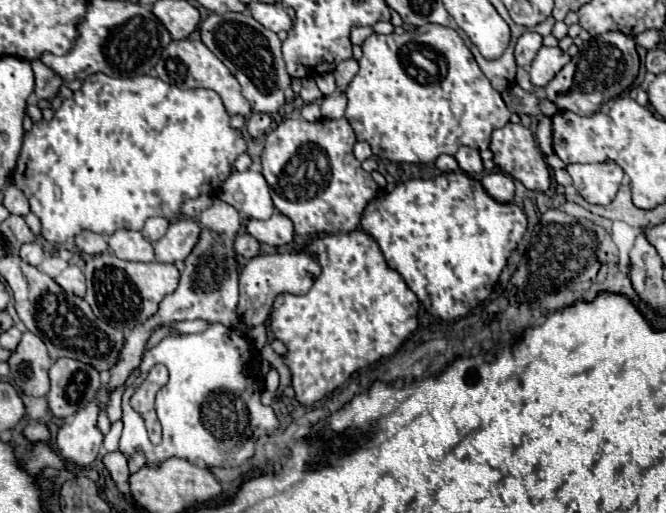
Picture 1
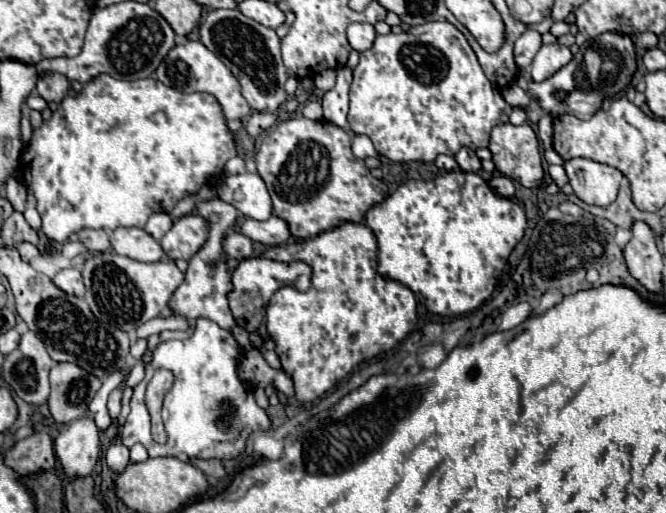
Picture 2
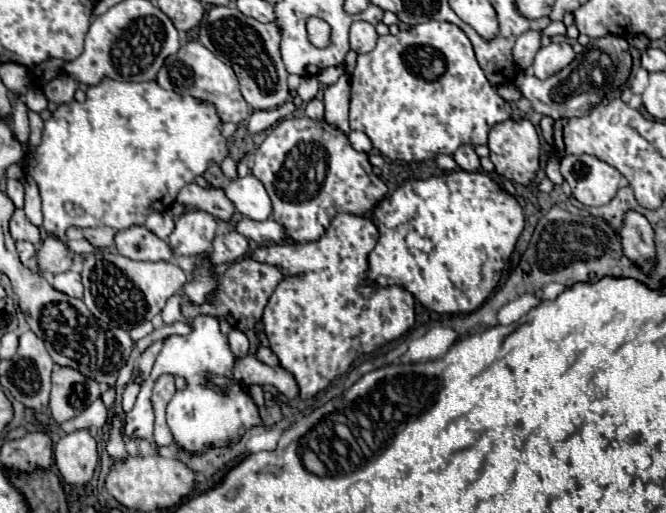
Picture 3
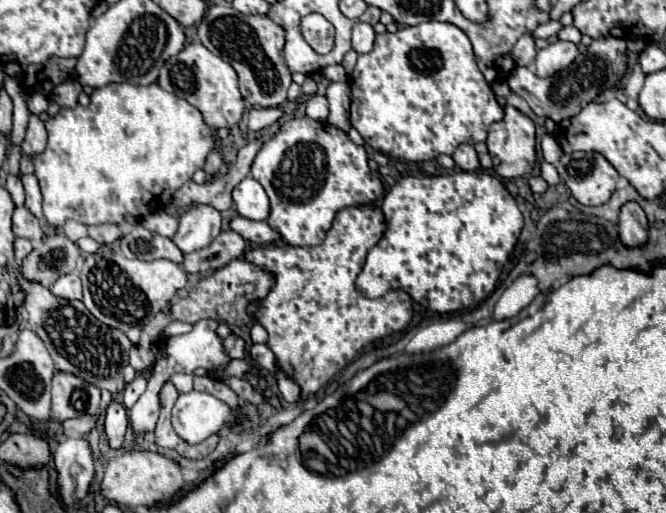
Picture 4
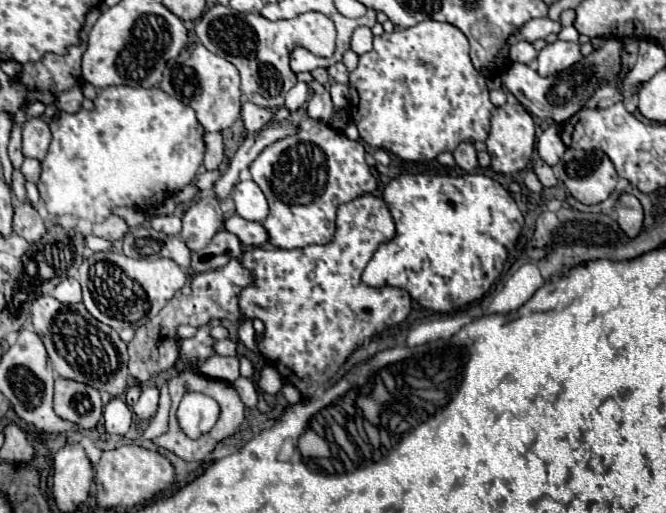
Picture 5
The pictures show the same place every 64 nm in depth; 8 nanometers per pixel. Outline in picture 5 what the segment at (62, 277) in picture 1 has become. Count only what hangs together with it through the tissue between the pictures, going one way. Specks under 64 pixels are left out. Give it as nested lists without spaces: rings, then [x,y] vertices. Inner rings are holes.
[[[66,278],[66,280],[62,280],[62,282],[60,282],[60,284],[54,288],[52,296],[54,296],[56,300],[60,300],[62,304],[82,302],[80,284],[78,284],[78,280],[76,280],[76,278]]]

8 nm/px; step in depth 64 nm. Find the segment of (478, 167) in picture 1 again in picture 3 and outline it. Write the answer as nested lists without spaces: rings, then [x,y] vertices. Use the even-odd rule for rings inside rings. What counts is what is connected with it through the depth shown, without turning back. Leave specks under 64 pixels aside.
[[[460,146],[456,152],[454,152],[454,160],[456,164],[466,170],[466,172],[476,172],[480,170],[480,158],[476,156],[474,148],[472,146]]]

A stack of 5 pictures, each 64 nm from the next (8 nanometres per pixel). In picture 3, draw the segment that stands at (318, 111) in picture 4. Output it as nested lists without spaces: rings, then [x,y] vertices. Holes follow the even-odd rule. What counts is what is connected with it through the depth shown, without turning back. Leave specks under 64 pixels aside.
[[[314,98],[314,100],[310,100],[308,104],[306,104],[306,116],[308,118],[314,118],[314,120],[322,120],[324,118],[324,104],[318,100],[318,98]]]

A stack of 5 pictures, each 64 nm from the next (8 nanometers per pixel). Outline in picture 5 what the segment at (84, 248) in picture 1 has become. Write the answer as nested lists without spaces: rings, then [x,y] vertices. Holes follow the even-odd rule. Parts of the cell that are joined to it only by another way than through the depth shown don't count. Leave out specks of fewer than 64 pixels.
[[[110,216],[106,222],[92,226],[92,234],[94,234],[94,236],[106,238],[106,240],[110,240],[110,242],[124,238],[126,232],[128,232],[128,226],[126,226],[126,222],[124,222],[120,216]]]

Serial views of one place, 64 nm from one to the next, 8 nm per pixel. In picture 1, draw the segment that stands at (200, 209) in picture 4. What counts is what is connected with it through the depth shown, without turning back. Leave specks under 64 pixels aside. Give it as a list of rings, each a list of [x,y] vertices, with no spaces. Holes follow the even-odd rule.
[[[180,218],[170,224],[164,238],[154,242],[154,260],[156,262],[176,262],[186,260],[192,244],[196,244],[196,236],[200,236],[200,228],[196,228],[196,220]]]

